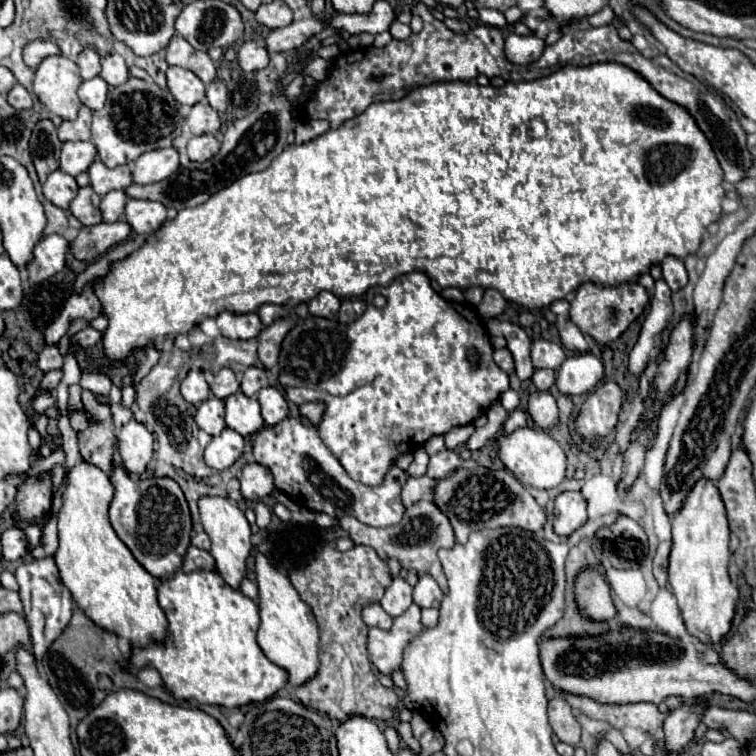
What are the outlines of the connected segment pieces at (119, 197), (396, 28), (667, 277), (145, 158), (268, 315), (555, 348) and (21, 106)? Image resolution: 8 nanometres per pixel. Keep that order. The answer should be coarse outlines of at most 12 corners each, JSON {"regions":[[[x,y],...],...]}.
{"regions":[[[117,190],[101,198],[103,222],[123,218],[127,194]],[[397,20],[389,32],[397,40],[405,40],[412,34],[410,26]],[[679,258],[661,264],[663,280],[673,292],[687,284],[687,270]],[[175,148],[141,154],[133,166],[135,184],[169,178],[179,166]],[[263,304],[257,310],[261,322],[269,326],[283,316],[283,306]],[[537,340],[531,346],[535,368],[557,370],[565,360],[559,344]],[[21,84],[9,90],[7,102],[17,110],[33,108],[33,98]]]}

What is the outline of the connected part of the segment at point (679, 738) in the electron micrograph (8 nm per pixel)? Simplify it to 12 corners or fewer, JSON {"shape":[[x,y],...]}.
{"shape":[[703,706],[673,710],[663,722],[663,748],[679,754],[699,724]]}

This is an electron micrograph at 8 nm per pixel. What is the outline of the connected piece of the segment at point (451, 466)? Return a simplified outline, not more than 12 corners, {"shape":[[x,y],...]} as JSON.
{"shape":[[453,450],[429,458],[427,476],[441,480],[459,468],[473,470],[472,458],[461,460]]}

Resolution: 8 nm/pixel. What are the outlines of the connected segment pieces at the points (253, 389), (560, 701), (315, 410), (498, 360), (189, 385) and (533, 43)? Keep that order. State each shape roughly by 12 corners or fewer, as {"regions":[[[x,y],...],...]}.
{"regions":[[[247,368],[241,378],[241,392],[255,396],[269,386],[265,370]],[[565,698],[549,702],[549,724],[561,742],[579,744],[581,728]],[[321,402],[301,404],[301,414],[319,426],[325,406]],[[507,348],[493,352],[493,362],[513,372],[513,358]],[[189,370],[181,394],[193,406],[211,396],[201,370]],[[537,36],[505,38],[511,64],[531,64],[545,44]]]}

